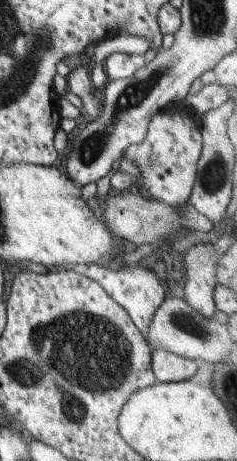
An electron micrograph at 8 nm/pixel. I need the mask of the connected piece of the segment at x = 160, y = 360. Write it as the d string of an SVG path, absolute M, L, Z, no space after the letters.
M152 350L152 369L158 382L170 383L192 378L198 366L192 358L162 350Z

